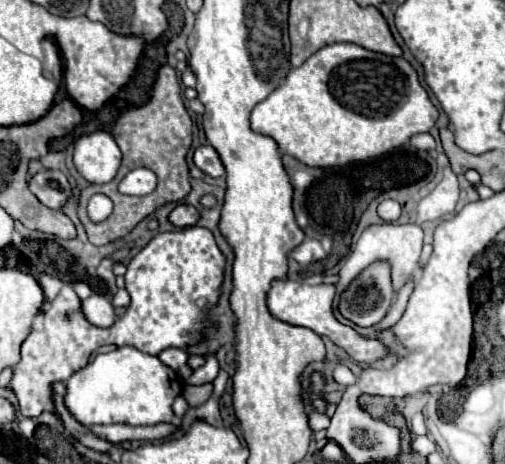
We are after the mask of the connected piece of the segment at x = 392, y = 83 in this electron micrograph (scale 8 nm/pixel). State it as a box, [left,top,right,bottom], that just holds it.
[252,43,438,167]

